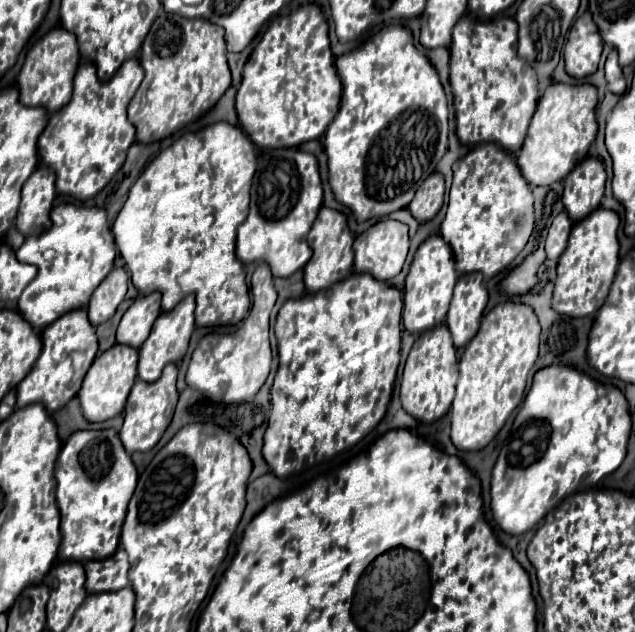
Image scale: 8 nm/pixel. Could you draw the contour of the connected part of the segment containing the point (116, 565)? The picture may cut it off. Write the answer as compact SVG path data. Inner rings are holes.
M118 548L110 558L88 560L84 562L86 570L86 590L96 592L114 592L128 586L128 558L124 548Z

